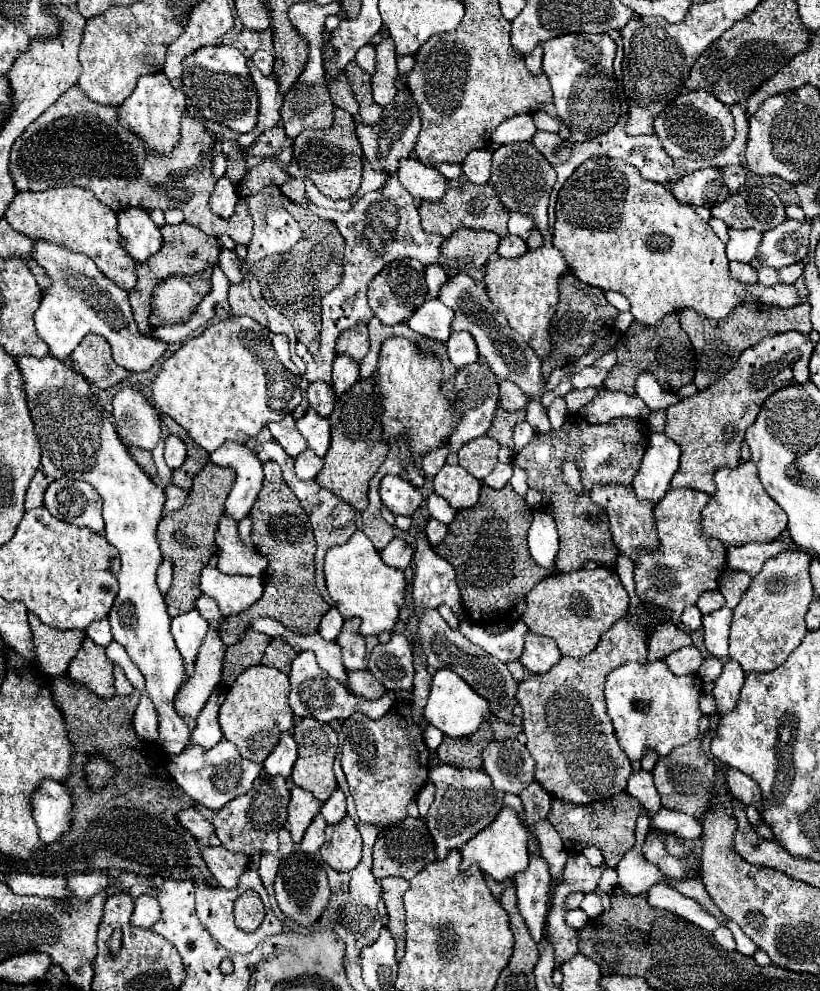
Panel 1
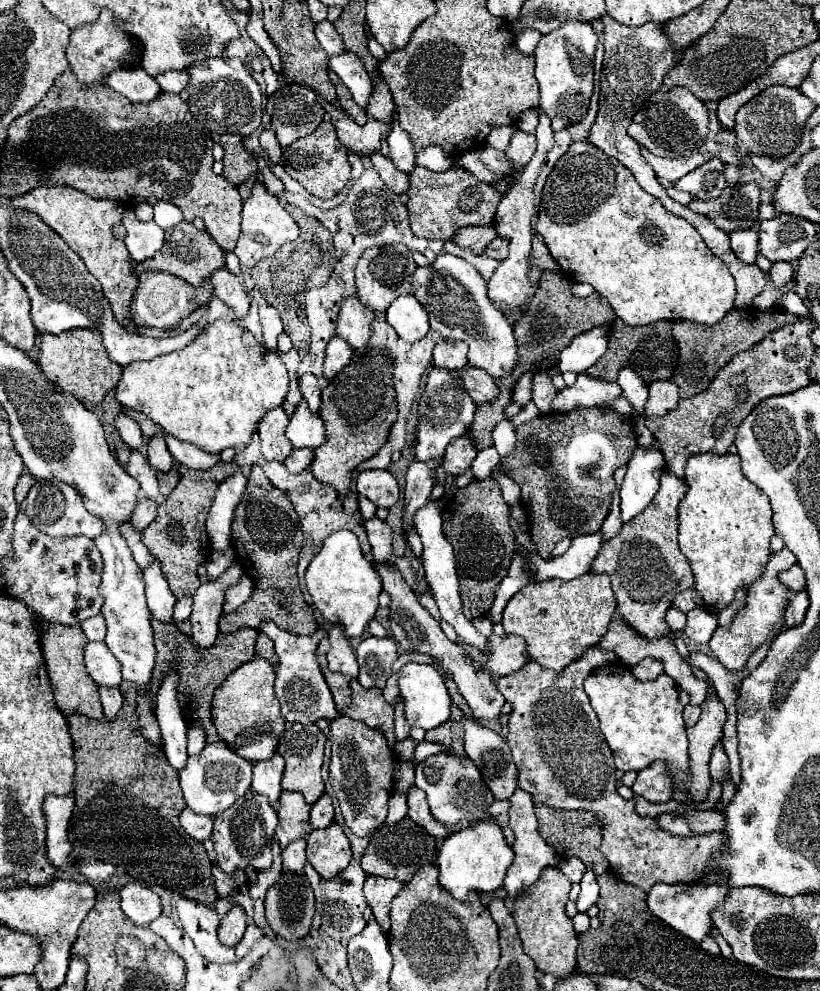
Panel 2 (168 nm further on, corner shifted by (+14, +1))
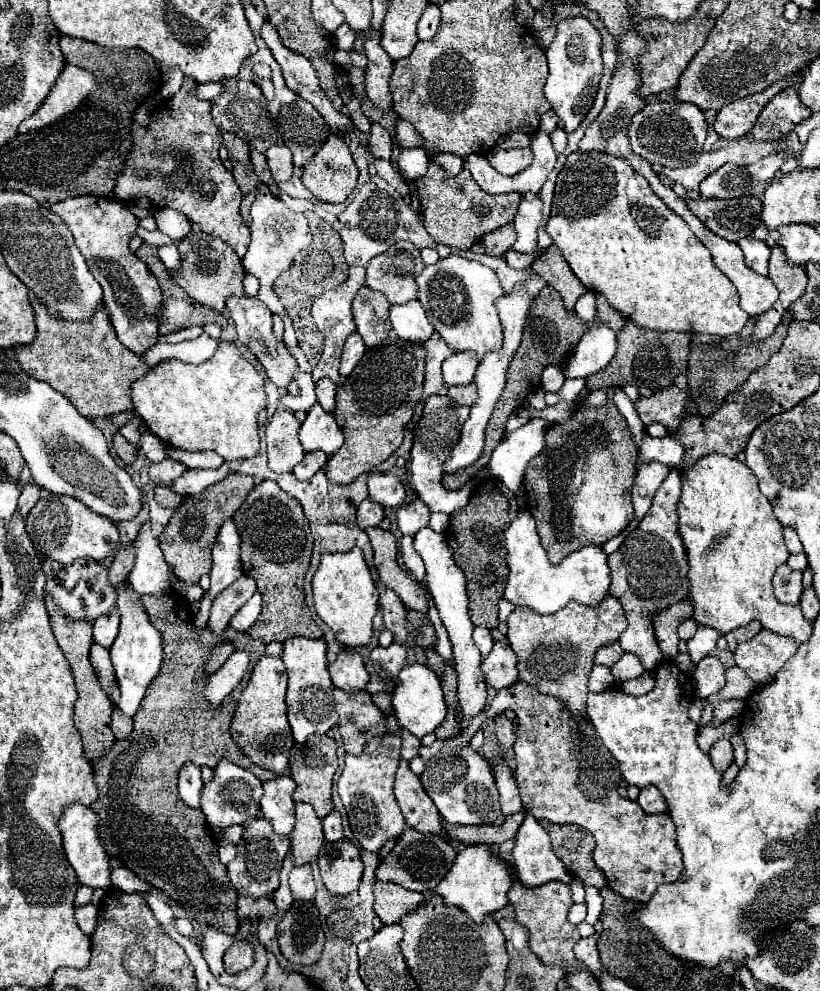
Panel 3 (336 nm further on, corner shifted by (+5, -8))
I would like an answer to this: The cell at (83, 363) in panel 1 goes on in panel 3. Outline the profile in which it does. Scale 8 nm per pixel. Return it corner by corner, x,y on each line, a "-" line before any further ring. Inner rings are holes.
34,296
30,302
34,310
36,338
32,344
14,346
14,360
20,364
20,368
28,376
44,380
54,390
64,394
86,418
106,418
132,410
130,384
136,382
136,378
146,376
150,366
146,366
142,356
118,342
104,306
98,306
98,312
94,312
88,322
70,322
58,320
58,316
50,314

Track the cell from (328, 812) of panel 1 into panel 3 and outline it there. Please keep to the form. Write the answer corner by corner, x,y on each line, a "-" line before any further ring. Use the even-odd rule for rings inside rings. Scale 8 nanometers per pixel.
332,810
324,820
324,836
328,842
338,842
342,840
342,822
340,822
340,812
338,810

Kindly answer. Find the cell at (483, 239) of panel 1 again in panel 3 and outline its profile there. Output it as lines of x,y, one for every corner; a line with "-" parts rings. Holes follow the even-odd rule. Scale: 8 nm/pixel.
508,222
506,226
502,226
502,228
486,234
486,236
482,238
482,244
486,246
486,252
488,252
490,256
502,256
502,254
506,254
506,252
512,248
514,240
516,240
514,224

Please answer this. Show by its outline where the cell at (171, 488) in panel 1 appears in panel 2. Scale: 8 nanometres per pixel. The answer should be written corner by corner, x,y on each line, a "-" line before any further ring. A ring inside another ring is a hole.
141,499
133,511
133,517
131,517
131,525
137,529
137,531
143,531
157,515
157,501
153,499

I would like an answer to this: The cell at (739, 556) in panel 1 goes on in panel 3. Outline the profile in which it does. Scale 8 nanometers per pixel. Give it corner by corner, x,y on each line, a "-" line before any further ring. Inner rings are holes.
784,528
784,544
786,544
786,548
788,548
790,554
796,554
796,552
802,550
802,544
800,544
800,540
798,540
796,530

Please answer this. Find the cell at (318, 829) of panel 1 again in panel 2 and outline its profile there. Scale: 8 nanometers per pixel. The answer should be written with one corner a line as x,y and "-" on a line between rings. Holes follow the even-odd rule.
301,837
297,841
291,841
285,849
283,849
283,869
287,871
295,871
295,873
303,873
303,865
305,865
305,847
307,841

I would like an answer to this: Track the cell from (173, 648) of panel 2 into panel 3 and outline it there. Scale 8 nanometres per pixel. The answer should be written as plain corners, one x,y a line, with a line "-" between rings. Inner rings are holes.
170,590
164,596
146,594
142,596
142,604
150,622
162,634
164,660
134,716
132,734
124,740
116,740
112,750
100,758
100,762
92,764
94,782
100,790
92,810
100,818
100,838
112,858
120,860
154,888
182,904
198,924
234,936
240,926
236,916
238,892
226,876
226,866
218,858
219,846
204,814
194,812
180,802
176,784
184,764
192,762
196,766
216,768
222,758
250,770
260,782
276,778
274,772
252,764
230,734
234,710
248,678
244,678
238,690
226,698
224,706
212,708
204,700
204,684
208,682
204,662
210,648
218,642
232,642
236,650
246,650
252,664
256,664
258,658
264,656
266,644
244,632
236,632
230,626
222,634
214,634
208,626
198,630
188,600
176,590

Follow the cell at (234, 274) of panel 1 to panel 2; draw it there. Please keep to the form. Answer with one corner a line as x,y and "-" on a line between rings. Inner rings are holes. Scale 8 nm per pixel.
221,267
211,275
211,283
215,287
215,295
235,311
237,319
241,319
249,309
249,297
239,279
227,267

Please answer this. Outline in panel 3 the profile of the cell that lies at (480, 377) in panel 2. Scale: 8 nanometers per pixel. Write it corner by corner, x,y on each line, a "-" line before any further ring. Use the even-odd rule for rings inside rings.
468,384
468,386
450,386
446,394
458,406
472,406
476,402
476,396
478,396
474,384

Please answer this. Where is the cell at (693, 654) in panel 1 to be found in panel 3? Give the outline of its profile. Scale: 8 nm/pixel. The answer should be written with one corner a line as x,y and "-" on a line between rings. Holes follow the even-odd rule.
644,672
640,678
626,680
620,684
620,690
630,696
642,696
654,688
654,676
650,672

